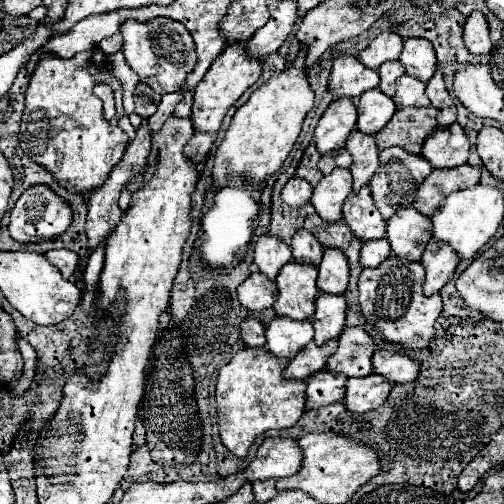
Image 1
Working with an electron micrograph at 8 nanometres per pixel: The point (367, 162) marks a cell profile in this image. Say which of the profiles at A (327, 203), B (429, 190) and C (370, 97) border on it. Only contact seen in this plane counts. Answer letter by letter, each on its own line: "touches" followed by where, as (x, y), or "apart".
A: touches (351, 179)
B: apart
C: touches (364, 133)

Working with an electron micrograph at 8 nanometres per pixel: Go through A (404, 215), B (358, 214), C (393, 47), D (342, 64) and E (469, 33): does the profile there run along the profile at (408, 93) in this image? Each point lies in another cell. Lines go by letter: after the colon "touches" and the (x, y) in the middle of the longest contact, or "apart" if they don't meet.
A: apart
B: apart
C: apart
D: apart
E: apart

